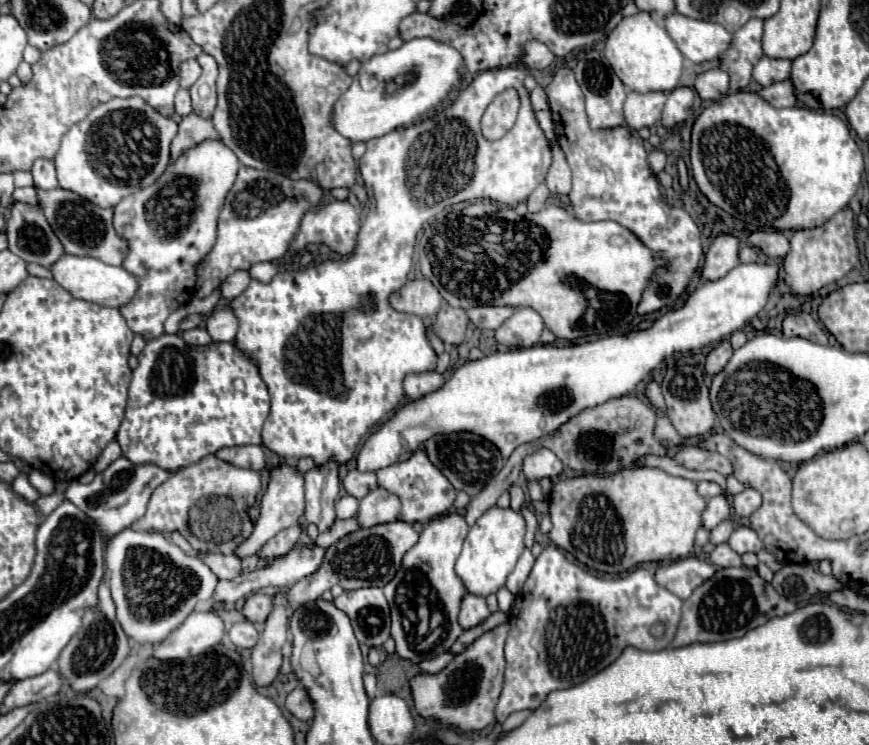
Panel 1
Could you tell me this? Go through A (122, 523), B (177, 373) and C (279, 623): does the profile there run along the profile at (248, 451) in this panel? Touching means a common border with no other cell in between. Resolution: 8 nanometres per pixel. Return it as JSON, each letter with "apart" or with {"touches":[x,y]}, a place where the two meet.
{"A":"apart","B":{"touches":[235,445]},"C":"apart"}

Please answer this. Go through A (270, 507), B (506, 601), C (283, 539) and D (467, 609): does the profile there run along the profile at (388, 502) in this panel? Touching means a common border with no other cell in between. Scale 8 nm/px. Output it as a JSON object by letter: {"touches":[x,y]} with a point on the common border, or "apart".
{"A":"apart","B":"apart","C":"apart","D":"apart"}

